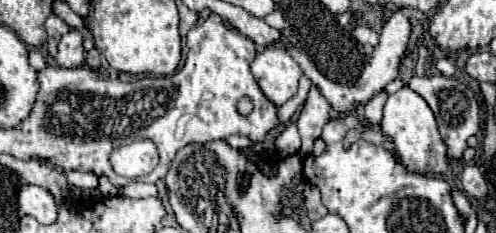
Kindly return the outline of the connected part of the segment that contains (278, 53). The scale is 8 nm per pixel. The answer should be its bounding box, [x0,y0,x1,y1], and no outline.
[250,43,302,105]

